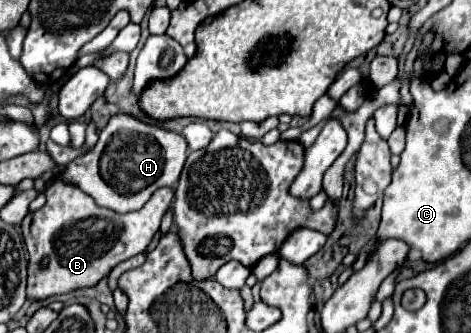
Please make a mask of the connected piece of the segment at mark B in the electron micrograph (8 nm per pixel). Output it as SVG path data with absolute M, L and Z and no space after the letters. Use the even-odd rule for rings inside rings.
M55 182L51 190L45 190L45 196L45 206L29 216L31 224L25 224L25 220L21 224L29 252L27 298L31 300L45 300L79 288L91 288L101 278L107 278L119 262L145 252L159 230L163 214L171 206L173 188L159 188L141 210L127 214L99 208L87 194L75 190L75 186L63 186L63 182ZM43 258L49 260L47 266L41 266Z

